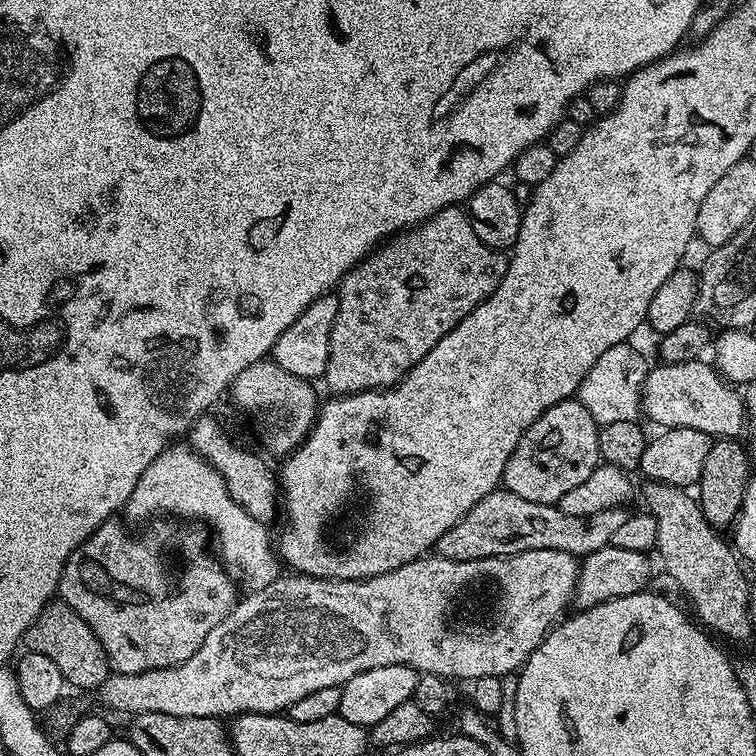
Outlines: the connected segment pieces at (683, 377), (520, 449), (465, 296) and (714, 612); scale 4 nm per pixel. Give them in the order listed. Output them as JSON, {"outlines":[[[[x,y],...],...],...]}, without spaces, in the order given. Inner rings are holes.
{"outlines":[[[[703,359],[681,364],[657,363],[640,391],[643,415],[660,424],[661,429],[689,428],[702,430],[702,434],[713,438],[739,437],[746,428],[744,397],[711,363],[704,363]]],[[[579,399],[563,400],[558,402],[558,406],[550,406],[550,410],[543,412],[532,423],[530,430],[522,434],[514,454],[510,454],[504,471],[503,487],[518,494],[518,498],[526,498],[526,502],[559,505],[560,499],[568,491],[574,490],[574,486],[582,486],[582,482],[586,482],[586,478],[590,478],[590,474],[594,474],[594,470],[600,467],[602,461],[598,446],[599,437],[600,428],[594,418],[590,418],[590,410],[586,410],[586,406],[582,406]]],[[[459,207],[444,208],[423,224],[417,224],[368,253],[340,280],[338,318],[330,330],[330,358],[323,379],[336,394],[370,392],[392,387],[412,369],[466,314],[470,314],[502,282],[508,256],[486,246],[474,234],[471,220]]],[[[645,481],[643,485],[642,496],[646,502],[645,507],[658,522],[655,547],[657,555],[660,554],[667,574],[694,604],[693,613],[697,619],[713,633],[718,632],[734,640],[748,639],[754,624],[753,619],[748,615],[750,582],[742,572],[741,561],[735,549],[719,537],[721,535],[703,516],[699,501],[689,491],[658,481]]]]}

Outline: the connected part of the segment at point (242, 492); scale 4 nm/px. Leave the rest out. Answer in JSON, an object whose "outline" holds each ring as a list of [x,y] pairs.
{"outline":[[[205,414],[192,425],[190,429],[190,447],[193,452],[197,452],[201,458],[211,468],[218,470],[222,478],[226,481],[226,490],[238,502],[238,506],[261,522],[269,522],[278,512],[278,480],[272,472],[255,456],[252,452],[247,452],[244,448],[239,448],[230,437],[224,433],[224,428],[212,417],[212,414]]]}

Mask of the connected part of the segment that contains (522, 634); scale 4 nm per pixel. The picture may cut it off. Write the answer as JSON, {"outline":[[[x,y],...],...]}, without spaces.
{"outline":[[[526,550],[522,554],[514,554],[513,556],[495,556],[494,558],[482,558],[481,560],[451,560],[439,554],[425,554],[420,559],[414,562],[406,562],[406,566],[398,566],[398,570],[387,572],[386,574],[378,574],[369,580],[323,580],[317,576],[301,576],[299,574],[282,574],[274,582],[269,584],[259,585],[248,597],[237,599],[236,604],[232,607],[232,613],[226,618],[222,618],[222,622],[218,622],[218,626],[214,626],[214,630],[210,630],[210,634],[206,634],[206,642],[202,642],[202,646],[198,646],[198,650],[194,654],[190,654],[190,658],[186,658],[186,662],[182,662],[173,668],[159,668],[158,670],[150,670],[149,672],[139,672],[138,674],[112,674],[108,679],[100,685],[98,695],[104,699],[104,704],[108,708],[113,708],[116,712],[128,712],[127,714],[135,714],[138,712],[153,712],[154,714],[174,714],[182,718],[202,718],[203,716],[215,716],[217,718],[235,718],[241,712],[270,712],[273,714],[283,713],[291,704],[298,702],[298,698],[306,698],[306,694],[314,694],[314,690],[326,690],[327,688],[340,688],[350,678],[354,678],[354,674],[358,674],[362,670],[374,670],[374,666],[390,666],[391,664],[401,664],[402,666],[410,666],[416,669],[417,672],[423,674],[429,672],[435,676],[451,678],[453,681],[464,680],[470,682],[474,678],[490,678],[491,676],[499,676],[501,678],[519,673],[520,669],[530,658],[530,654],[534,654],[536,647],[543,642],[545,636],[552,631],[554,625],[561,619],[564,607],[567,604],[573,603],[576,595],[576,579],[580,573],[580,560],[572,556],[566,550]]]}

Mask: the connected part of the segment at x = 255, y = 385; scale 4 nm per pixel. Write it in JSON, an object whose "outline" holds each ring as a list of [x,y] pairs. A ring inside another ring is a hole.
{"outline":[[[265,358],[246,366],[246,370],[234,378],[230,397],[252,419],[252,428],[261,446],[277,458],[283,458],[289,456],[316,425],[316,387],[313,381],[298,378],[298,374],[289,374],[272,359]]]}

